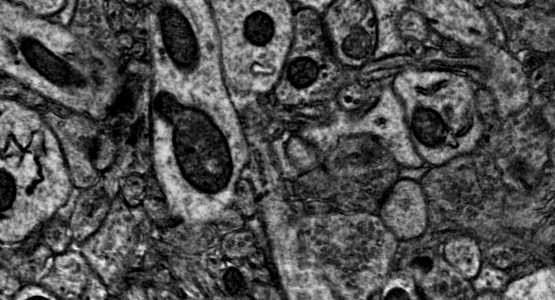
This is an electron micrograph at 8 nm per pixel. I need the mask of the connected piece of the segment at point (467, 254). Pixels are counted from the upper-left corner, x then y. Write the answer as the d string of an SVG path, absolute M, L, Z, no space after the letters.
M472 234L449 239L442 246L442 254L468 280L478 276L483 262L483 246Z

